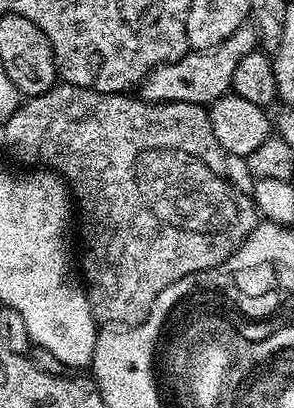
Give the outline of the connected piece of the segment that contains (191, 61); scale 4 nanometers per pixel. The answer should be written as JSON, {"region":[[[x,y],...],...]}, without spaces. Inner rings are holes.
{"region":[[[249,23],[242,24],[220,46],[205,50],[191,50],[171,64],[151,70],[140,85],[140,96],[151,104],[192,102],[209,106],[231,91],[232,74],[238,63],[259,47],[257,31]]]}

